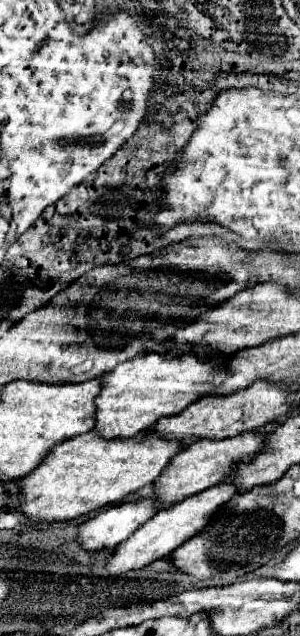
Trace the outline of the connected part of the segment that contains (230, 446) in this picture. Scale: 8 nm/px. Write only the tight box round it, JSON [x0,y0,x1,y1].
[153,432,265,508]

